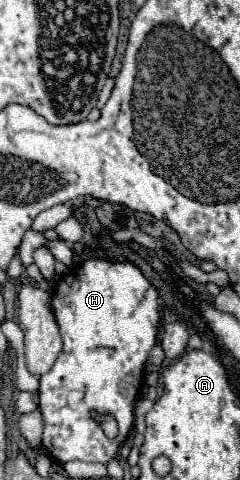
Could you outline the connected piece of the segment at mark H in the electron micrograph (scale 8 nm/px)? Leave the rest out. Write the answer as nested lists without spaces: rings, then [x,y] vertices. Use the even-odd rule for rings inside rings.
[[[90,258],[82,266],[66,274],[52,294],[52,308],[56,322],[60,326],[64,348],[52,366],[52,370],[40,376],[40,414],[44,418],[42,446],[50,448],[50,456],[58,462],[84,460],[108,464],[118,456],[122,442],[126,440],[134,422],[134,402],[142,384],[144,364],[150,350],[158,344],[158,292],[144,278],[140,268],[130,260],[112,262],[106,258]],[[92,410],[100,414],[110,414],[118,422],[118,436],[108,440],[100,428],[100,422],[90,416]]]

